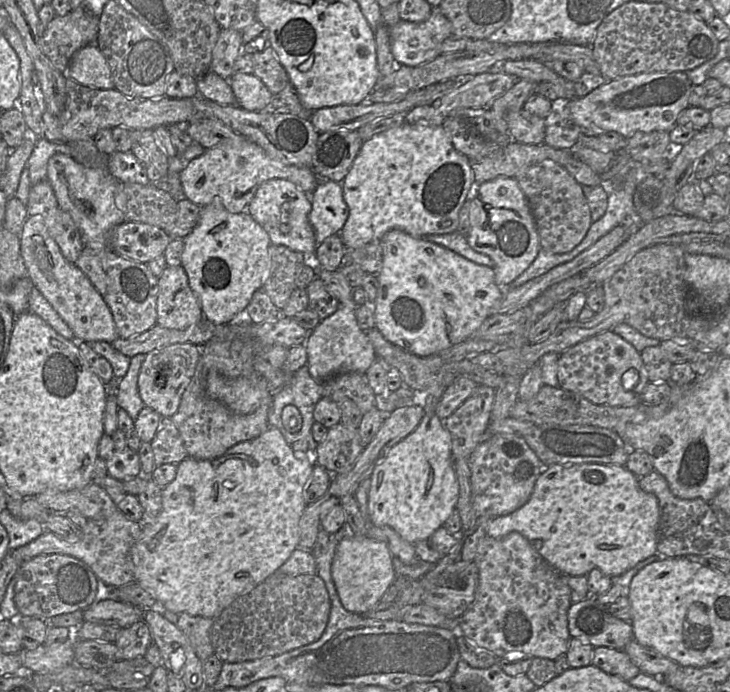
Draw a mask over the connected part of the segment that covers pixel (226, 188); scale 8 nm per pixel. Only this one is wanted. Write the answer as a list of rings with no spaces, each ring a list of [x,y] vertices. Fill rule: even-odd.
[[[243,139],[240,144],[208,148],[202,155],[190,160],[180,173],[183,191],[189,200],[202,207],[220,201],[233,213],[246,210],[260,185],[272,178],[288,179],[306,193],[312,193],[319,184],[318,176],[311,167],[285,164],[270,157],[261,146],[248,139]]]

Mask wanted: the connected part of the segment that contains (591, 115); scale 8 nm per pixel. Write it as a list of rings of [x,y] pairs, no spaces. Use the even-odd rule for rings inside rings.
[[[654,72],[624,76],[608,81],[584,97],[565,102],[573,121],[582,130],[617,132],[629,139],[636,132],[670,132],[679,114],[690,107],[693,84],[684,72]]]

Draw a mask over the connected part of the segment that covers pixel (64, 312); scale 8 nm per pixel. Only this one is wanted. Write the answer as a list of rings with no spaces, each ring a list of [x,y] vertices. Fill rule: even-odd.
[[[29,215],[25,220],[20,236],[21,255],[34,287],[38,288],[53,308],[66,321],[75,335],[75,339],[92,343],[93,341],[113,342],[119,337],[112,312],[100,292],[95,288],[86,274],[69,262],[62,254],[59,245],[49,234],[41,215]]]

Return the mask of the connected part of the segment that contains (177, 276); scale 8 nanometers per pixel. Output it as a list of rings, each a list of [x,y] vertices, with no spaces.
[[[182,265],[167,266],[158,277],[157,324],[171,329],[186,329],[204,318],[201,303],[189,285]]]

